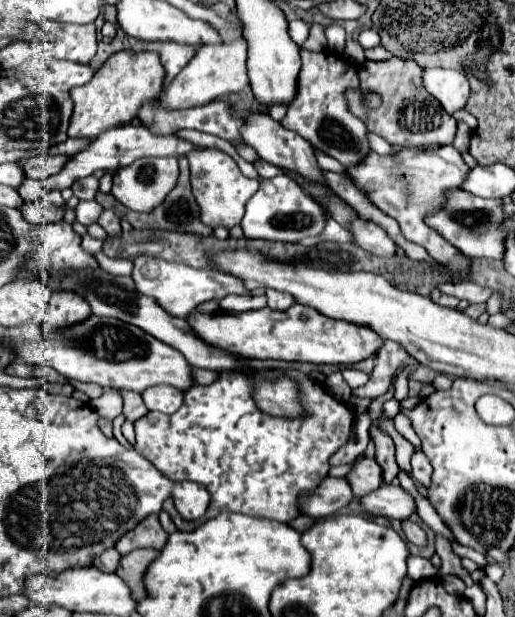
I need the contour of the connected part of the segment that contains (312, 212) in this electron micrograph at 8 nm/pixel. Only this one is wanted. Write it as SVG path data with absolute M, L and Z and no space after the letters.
M275 176L269 180L261 180L259 190L245 206L241 228L247 238L299 242L301 238L321 236L327 220L329 220L327 210L323 210L319 202L315 202L309 194L305 194L297 182L291 182L291 178L287 176Z

